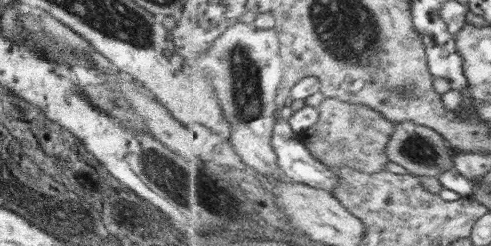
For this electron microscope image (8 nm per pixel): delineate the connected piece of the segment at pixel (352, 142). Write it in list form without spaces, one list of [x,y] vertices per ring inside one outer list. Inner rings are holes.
[[[328,97],[321,104],[322,116],[320,122],[306,130],[304,143],[310,148],[310,151],[323,163],[331,167],[342,167],[347,165],[354,169],[366,173],[378,173],[385,171],[385,166],[391,162],[388,155],[388,144],[392,141],[397,125],[394,121],[388,120],[382,112],[370,107],[366,103],[349,103],[343,99]]]

